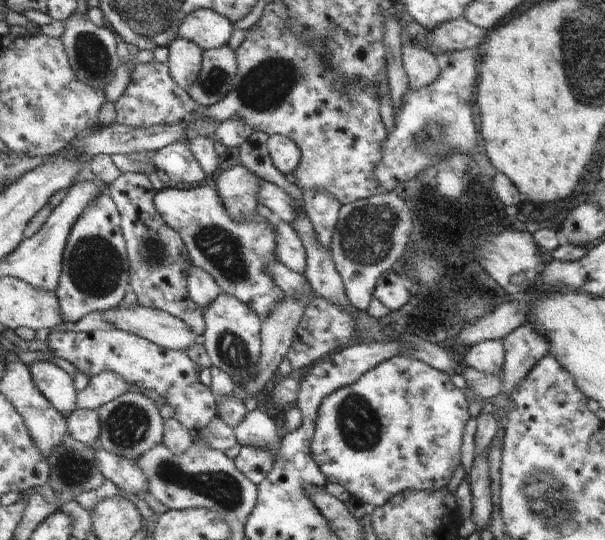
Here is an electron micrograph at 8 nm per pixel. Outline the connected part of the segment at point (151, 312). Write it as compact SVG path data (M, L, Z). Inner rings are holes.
M137 304L137 308L117 308L101 314L105 314L105 320L113 322L117 330L147 338L165 350L187 352L191 346L203 342L203 338L191 328L191 324L163 310Z

